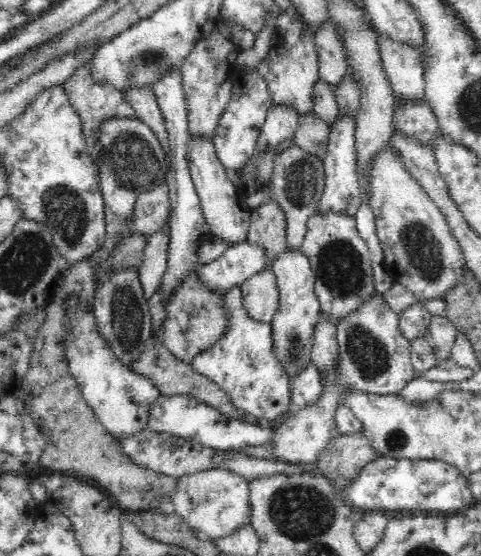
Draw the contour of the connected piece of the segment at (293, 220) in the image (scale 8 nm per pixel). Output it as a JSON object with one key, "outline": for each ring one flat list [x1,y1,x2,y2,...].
{"outline":[[291,144,289,148,275,156,274,170,269,186,265,190,255,192,251,198,246,200,246,205,255,209,263,201,275,199,277,206,285,212,287,244,291,249,299,249,307,234,307,221,319,206,324,184,324,161,309,152,301,150,299,146]]}

